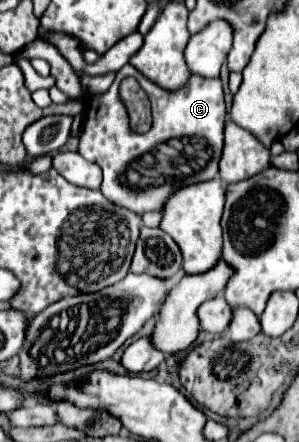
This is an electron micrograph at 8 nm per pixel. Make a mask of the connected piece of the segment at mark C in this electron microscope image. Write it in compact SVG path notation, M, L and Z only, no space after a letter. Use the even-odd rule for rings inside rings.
M131 64L121 68L111 88L103 94L95 94L85 100L83 128L79 134L79 154L101 166L103 184L101 192L107 200L123 206L135 214L163 210L165 202L179 188L199 184L217 178L219 160L223 152L223 130L225 130L225 100L219 78L191 76L179 92L167 92L147 80ZM127 76L137 78L141 88L151 100L153 128L145 134L135 134L127 124L127 110L119 100L119 82ZM189 138L189 142L167 142L167 140Z

